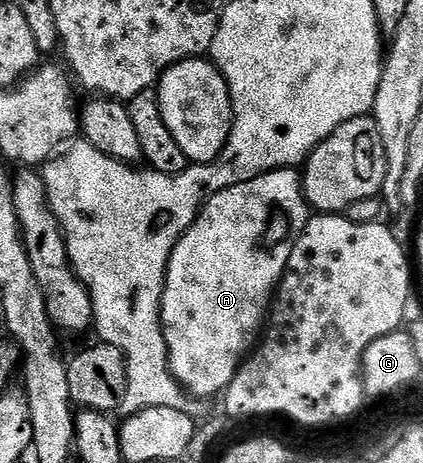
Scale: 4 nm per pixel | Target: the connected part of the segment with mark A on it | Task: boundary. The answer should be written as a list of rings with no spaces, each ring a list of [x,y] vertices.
[[[277,168],[271,172],[260,174],[248,182],[228,186],[228,190],[220,190],[215,196],[209,197],[206,203],[202,205],[202,210],[192,222],[190,229],[178,239],[178,244],[170,255],[168,270],[166,271],[166,285],[162,291],[162,330],[166,343],[166,353],[170,359],[170,373],[191,396],[209,398],[208,396],[214,396],[217,392],[218,395],[225,393],[227,386],[232,382],[232,378],[242,367],[244,357],[259,343],[260,333],[267,323],[268,313],[276,296],[276,289],[282,283],[282,275],[286,273],[288,258],[292,254],[292,246],[298,240],[298,235],[304,230],[304,226],[309,222],[311,215],[312,209],[306,203],[301,175],[292,168]]]

